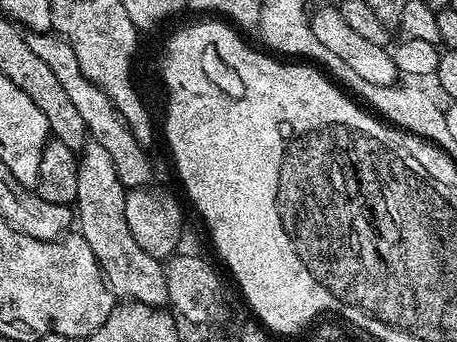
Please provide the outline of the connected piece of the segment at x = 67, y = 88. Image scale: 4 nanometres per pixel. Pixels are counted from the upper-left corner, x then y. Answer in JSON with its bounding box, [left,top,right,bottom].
[26,32,150,188]

